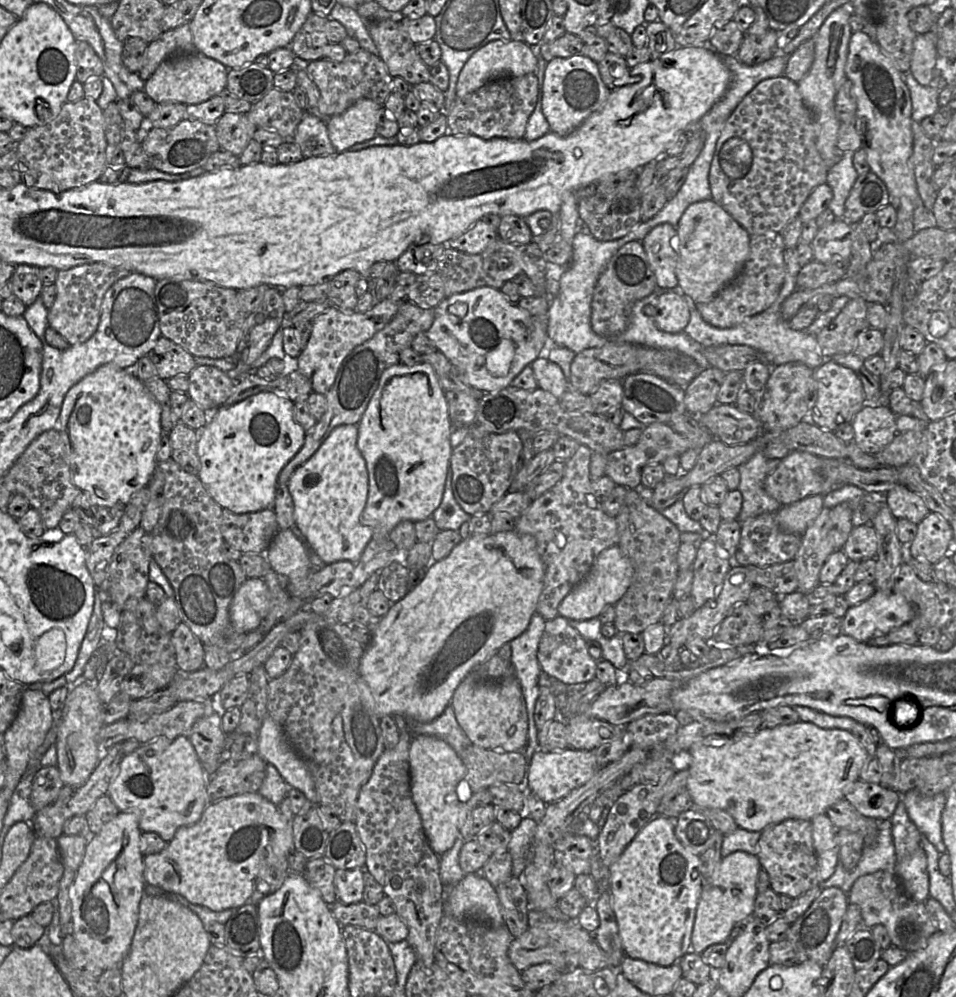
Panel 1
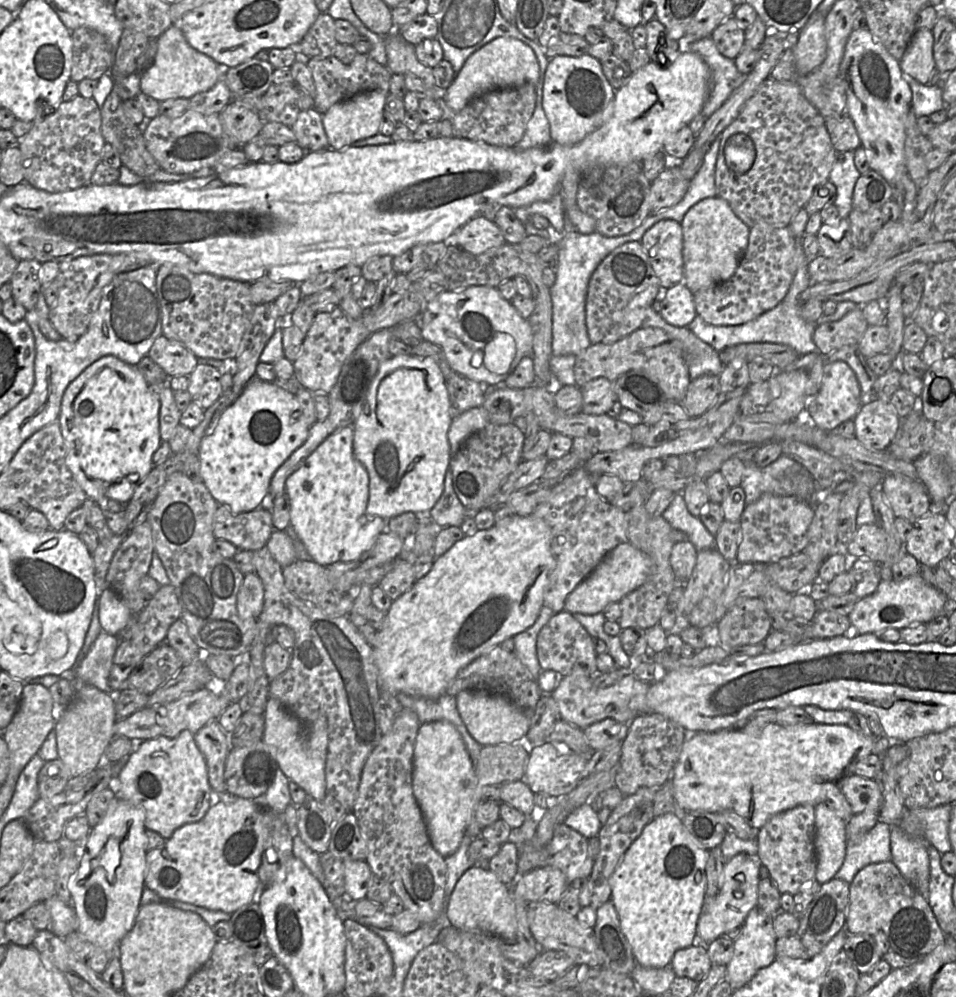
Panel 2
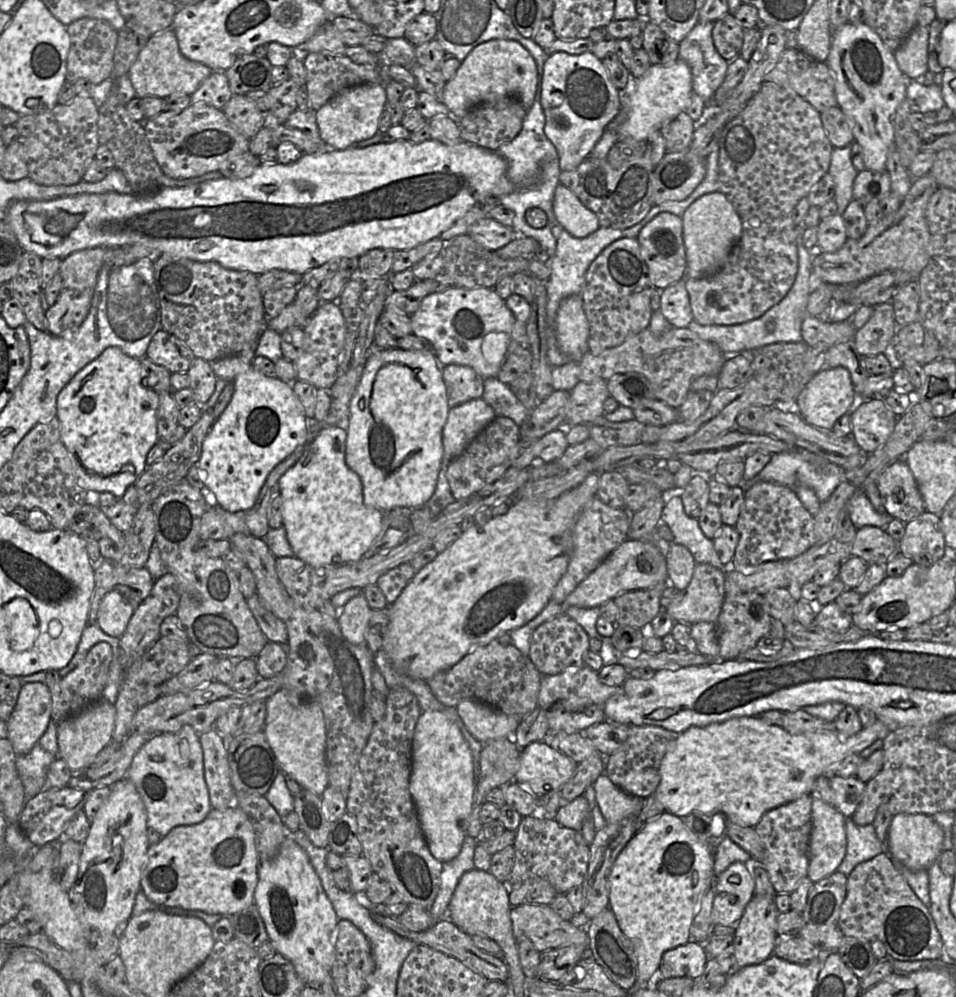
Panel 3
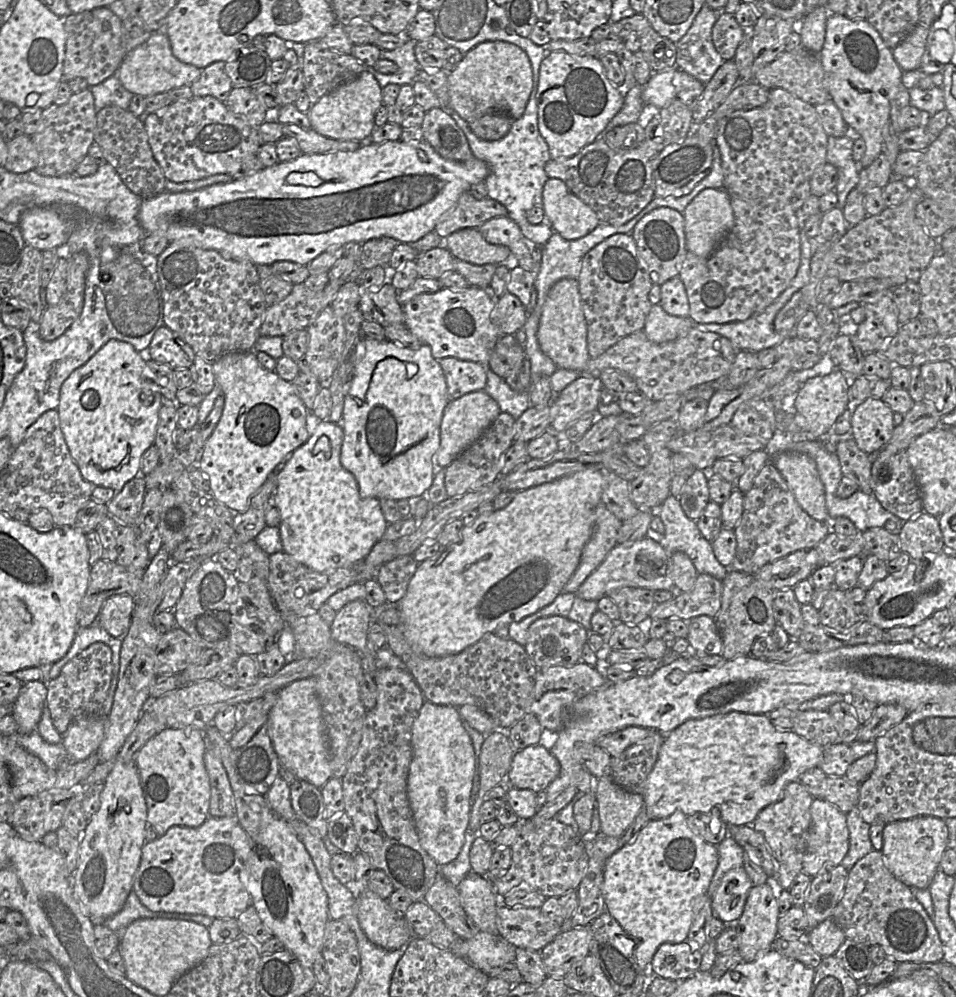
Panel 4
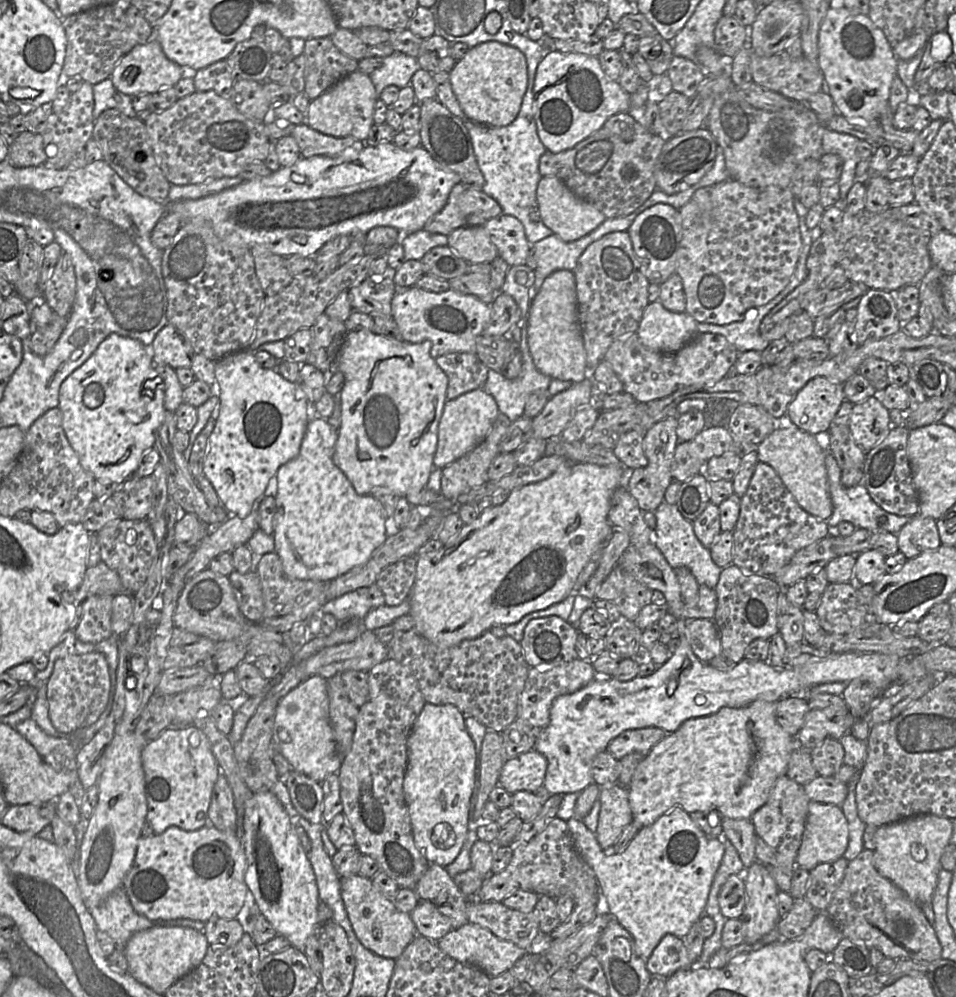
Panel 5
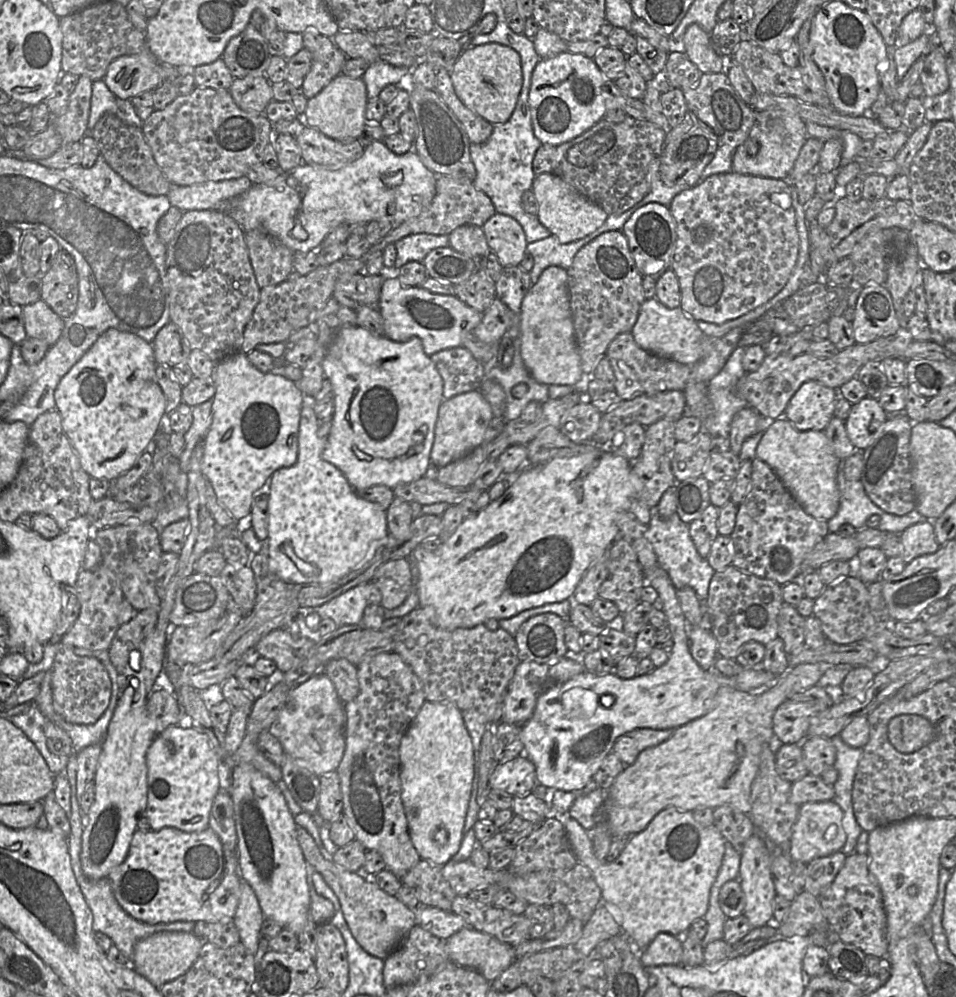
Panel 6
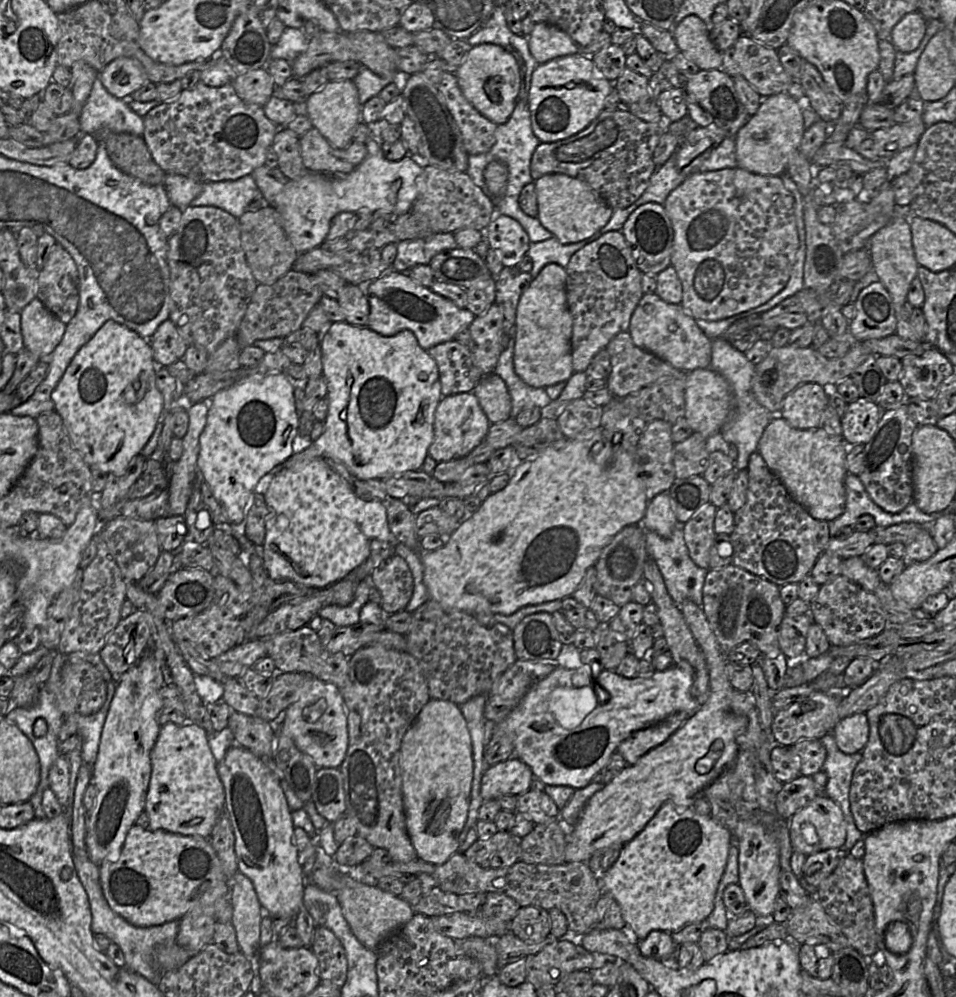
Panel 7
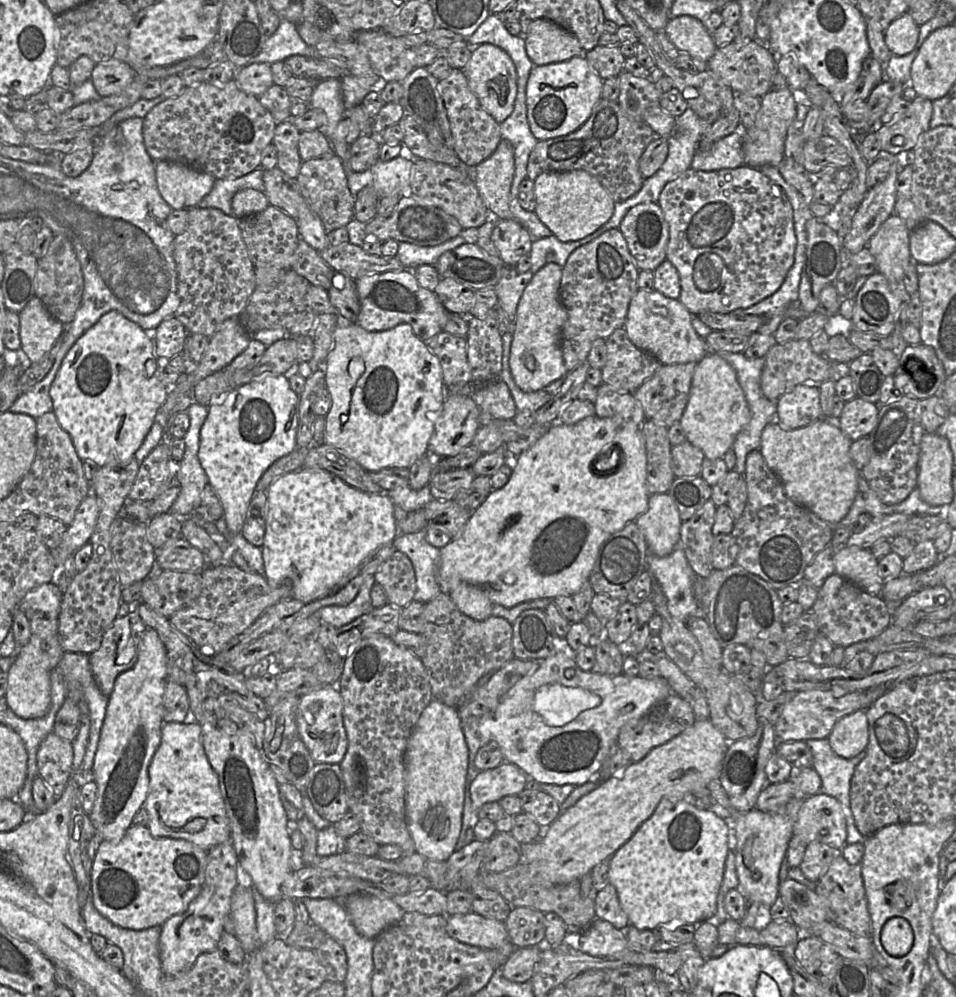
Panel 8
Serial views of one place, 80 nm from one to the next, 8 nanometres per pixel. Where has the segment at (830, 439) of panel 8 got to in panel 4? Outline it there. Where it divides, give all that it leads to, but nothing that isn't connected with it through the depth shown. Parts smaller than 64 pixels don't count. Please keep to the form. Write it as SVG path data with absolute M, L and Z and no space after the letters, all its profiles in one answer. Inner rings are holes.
M785 451L772 456L771 461L802 509L816 520L830 522L824 485L814 460L802 453Z

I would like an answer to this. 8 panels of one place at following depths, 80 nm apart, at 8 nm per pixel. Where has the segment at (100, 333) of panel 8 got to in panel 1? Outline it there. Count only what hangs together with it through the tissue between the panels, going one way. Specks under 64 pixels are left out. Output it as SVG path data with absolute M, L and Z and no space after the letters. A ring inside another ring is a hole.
M105 364L85 376L66 394L57 430L65 445L67 463L73 484L87 494L96 507L111 508L116 504L124 506L133 494L147 487L157 466L156 454L163 430L161 407L147 390L133 370L126 370L115 364Z

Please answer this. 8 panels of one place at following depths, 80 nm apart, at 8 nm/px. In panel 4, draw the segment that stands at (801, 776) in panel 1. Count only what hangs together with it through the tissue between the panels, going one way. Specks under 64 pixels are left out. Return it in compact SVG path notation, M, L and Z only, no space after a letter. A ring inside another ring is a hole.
M897 704L878 705L872 717L859 728L856 740L868 742L901 722L908 715L908 711ZM729 712L689 719L665 734L658 758L649 773L644 793L644 809L650 820L681 811L686 816L718 810L728 825L751 825L759 812L776 802L790 782L799 780L807 770L819 766L823 746L814 744L792 730L776 728L766 714Z

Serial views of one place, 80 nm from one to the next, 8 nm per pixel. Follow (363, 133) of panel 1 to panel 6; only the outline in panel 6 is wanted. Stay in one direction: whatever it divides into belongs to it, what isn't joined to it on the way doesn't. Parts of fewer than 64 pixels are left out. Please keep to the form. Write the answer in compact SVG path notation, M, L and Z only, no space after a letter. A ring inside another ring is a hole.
M340 74L325 86L316 96L308 99L302 119L327 137L343 143L358 139L366 124L367 90L362 78L351 78Z

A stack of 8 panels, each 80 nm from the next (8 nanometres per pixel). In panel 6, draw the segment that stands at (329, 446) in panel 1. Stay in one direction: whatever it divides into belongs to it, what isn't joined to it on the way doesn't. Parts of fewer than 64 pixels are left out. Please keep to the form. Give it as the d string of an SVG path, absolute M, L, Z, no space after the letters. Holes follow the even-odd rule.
M303 393L297 461L272 474L268 493L266 554L269 569L281 580L299 585L325 584L344 577L363 564L372 541L389 535L387 514L380 504L359 497L343 473L322 458L326 438L318 435L320 420L313 410L315 402L314 397Z

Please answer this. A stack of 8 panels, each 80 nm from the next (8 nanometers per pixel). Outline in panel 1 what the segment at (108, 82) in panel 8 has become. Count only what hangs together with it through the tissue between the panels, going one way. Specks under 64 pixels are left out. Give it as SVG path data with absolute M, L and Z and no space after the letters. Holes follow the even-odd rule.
M200 52L184 53L163 61L145 81L144 91L158 104L165 102L198 104L225 92L227 72L228 68L222 63Z

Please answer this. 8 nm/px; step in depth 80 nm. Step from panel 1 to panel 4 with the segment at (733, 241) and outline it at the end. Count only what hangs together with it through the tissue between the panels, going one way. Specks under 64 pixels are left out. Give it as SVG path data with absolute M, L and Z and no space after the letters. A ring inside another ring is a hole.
M704 189L688 204L682 214L685 221L686 249L702 258L715 252L735 223L731 197L724 189Z

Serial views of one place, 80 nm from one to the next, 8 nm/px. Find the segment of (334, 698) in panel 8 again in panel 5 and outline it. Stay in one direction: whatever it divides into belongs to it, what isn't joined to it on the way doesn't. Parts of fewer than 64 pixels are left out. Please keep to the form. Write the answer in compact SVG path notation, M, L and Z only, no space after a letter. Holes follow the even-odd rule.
M320 675L309 676L278 702L273 727L273 743L293 769L318 783L338 772L342 758L337 753L329 719L327 679Z

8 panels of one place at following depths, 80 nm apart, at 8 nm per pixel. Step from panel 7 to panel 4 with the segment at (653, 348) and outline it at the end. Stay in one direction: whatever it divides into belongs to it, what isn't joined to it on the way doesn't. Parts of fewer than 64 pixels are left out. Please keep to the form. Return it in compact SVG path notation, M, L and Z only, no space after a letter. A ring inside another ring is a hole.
M660 304L651 306L643 331L654 343L665 343L685 335L693 328L690 316L673 316L664 311Z

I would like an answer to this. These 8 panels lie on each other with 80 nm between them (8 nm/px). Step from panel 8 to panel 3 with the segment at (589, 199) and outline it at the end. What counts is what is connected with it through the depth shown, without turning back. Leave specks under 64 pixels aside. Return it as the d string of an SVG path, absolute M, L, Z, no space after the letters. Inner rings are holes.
M561 183L554 192L553 211L563 229L576 238L587 237L600 227L597 215Z

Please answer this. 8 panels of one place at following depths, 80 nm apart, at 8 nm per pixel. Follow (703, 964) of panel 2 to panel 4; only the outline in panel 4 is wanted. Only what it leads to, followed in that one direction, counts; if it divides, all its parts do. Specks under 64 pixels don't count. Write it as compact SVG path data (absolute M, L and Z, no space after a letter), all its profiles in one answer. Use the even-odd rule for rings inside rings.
M687 942L678 944L663 943L656 950L651 961L650 969L658 977L682 981L691 977L699 970L701 960L701 951L693 950Z

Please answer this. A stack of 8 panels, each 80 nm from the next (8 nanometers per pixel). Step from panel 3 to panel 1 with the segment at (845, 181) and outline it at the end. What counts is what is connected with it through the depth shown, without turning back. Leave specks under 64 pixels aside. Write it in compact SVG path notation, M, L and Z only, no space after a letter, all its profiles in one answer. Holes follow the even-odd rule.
M844 152L840 160L832 166L827 175L827 184L833 191L833 199L829 208L837 219L844 219L845 202L858 178L853 164L854 152Z

